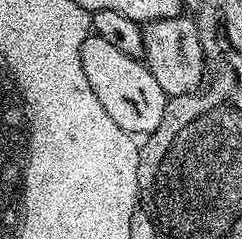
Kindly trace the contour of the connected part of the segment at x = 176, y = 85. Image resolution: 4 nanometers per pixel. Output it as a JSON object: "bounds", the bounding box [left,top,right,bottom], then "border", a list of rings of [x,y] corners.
{"bounds":[141,16,207,97],"border":[[[192,16],[164,17],[148,22],[141,34],[141,48],[145,66],[151,71],[151,75],[155,75],[155,83],[163,87],[166,95],[178,97],[198,88],[207,68],[207,51],[205,55],[206,48],[199,39]]]}

